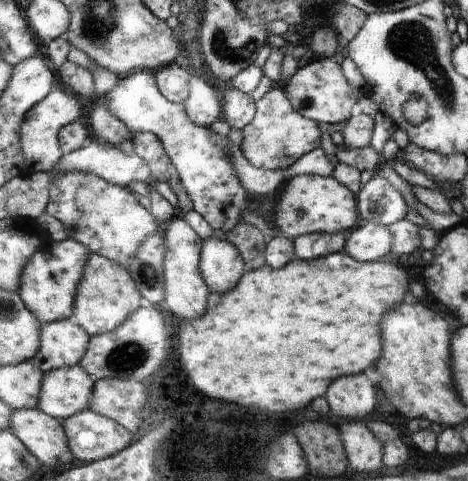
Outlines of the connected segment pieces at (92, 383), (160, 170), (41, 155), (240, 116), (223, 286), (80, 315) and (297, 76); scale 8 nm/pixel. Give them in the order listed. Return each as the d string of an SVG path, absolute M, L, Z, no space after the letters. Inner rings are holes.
M82 364L45 373L40 408L63 421L88 411L93 404L97 381Z
M142 131L134 136L134 148L142 158L151 162L152 179L167 181L176 192L180 202L180 212L187 214L194 211L194 199L185 187L180 171L174 164L162 139L157 134Z
M60 86L54 89L52 95L43 100L37 107L34 107L25 118L21 135L23 138L23 148L25 149L25 169L33 172L50 173L62 160L65 155L60 146L60 132L64 127L68 127L75 120L80 118L82 106L76 96L60 90Z
M233 87L223 97L223 117L234 128L243 129L252 122L257 106L249 94Z
M216 235L205 241L201 267L212 294L233 291L246 271L241 249Z
M92 253L77 294L77 309L71 319L81 324L92 337L103 335L116 331L145 304L146 298L128 267L102 254Z
M328 57L314 60L305 67L300 67L284 86L286 92L289 92L293 107L302 116L318 122L334 124L348 120L356 104L356 94L352 92L352 85L346 80L340 66Z

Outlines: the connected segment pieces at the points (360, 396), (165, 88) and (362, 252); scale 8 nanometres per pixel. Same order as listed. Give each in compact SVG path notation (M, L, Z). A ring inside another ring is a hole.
M364 374L342 376L330 392L326 392L330 411L344 420L361 421L376 406L376 390Z
M176 63L156 71L161 91L175 103L186 102L190 98L190 72Z
M361 222L348 236L344 252L359 261L377 261L391 251L392 239L387 226Z

